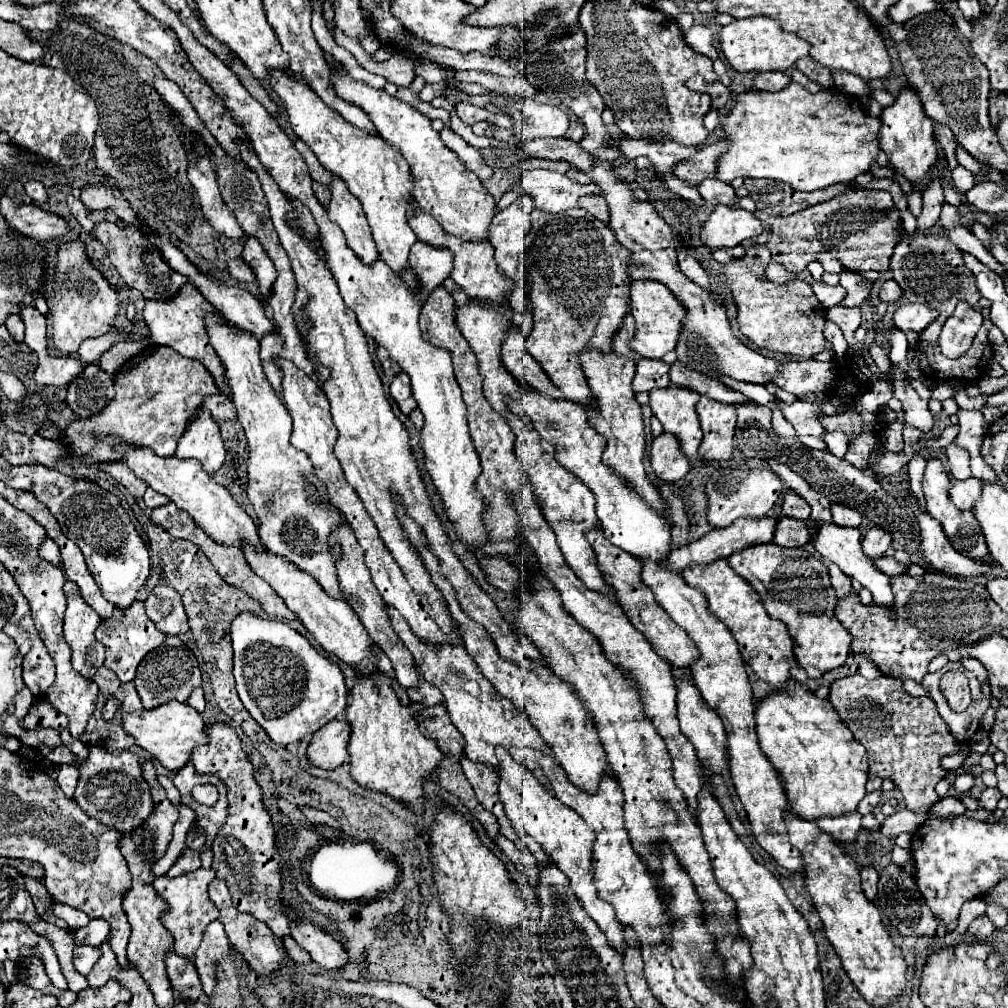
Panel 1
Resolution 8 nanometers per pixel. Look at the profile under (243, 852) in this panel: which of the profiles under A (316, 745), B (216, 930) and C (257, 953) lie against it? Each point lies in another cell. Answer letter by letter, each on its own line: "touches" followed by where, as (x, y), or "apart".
A: apart
B: apart
C: touches (245, 912)

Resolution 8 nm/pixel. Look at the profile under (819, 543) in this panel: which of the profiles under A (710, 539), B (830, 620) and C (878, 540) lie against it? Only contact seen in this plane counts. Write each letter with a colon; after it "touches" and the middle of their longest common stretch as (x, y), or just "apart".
A: apart
B: touches (819, 552)
C: touches (863, 550)

